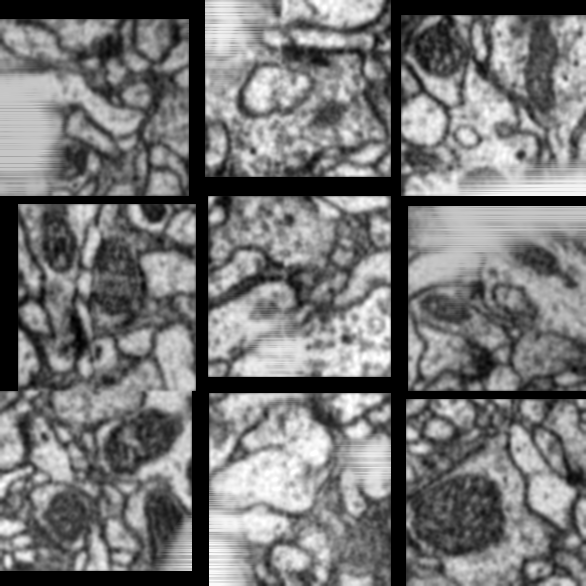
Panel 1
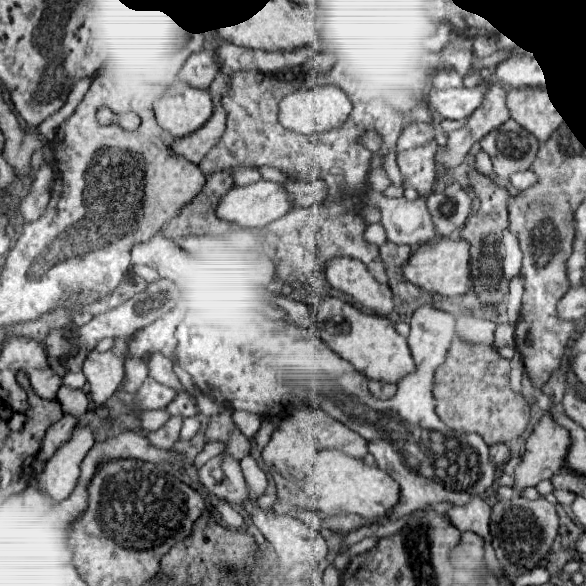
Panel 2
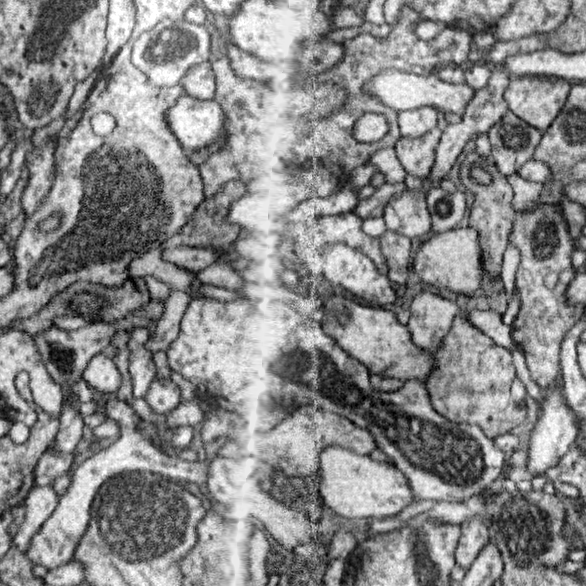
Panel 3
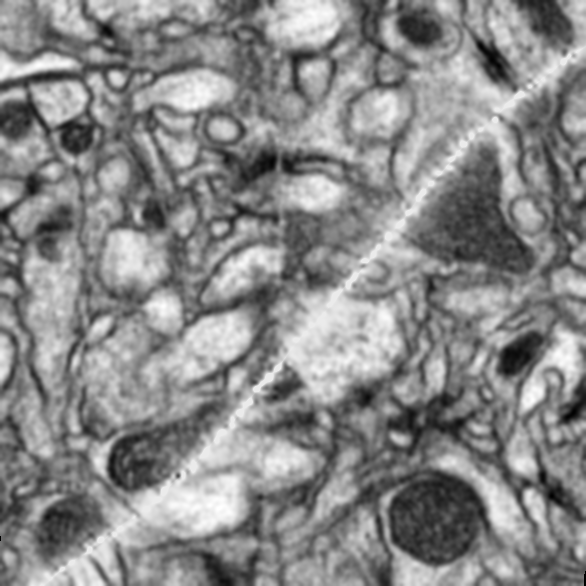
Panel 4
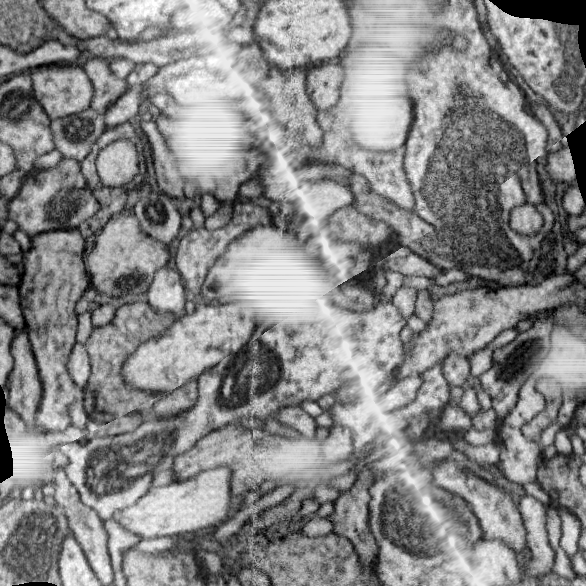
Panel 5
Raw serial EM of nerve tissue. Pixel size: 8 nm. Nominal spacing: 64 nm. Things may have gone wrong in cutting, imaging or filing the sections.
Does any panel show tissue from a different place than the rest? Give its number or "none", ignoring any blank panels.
none

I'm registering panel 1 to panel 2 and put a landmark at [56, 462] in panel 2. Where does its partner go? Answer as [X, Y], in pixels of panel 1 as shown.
[544, 470]

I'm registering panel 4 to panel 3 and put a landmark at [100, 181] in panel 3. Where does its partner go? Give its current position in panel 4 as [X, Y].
[475, 180]

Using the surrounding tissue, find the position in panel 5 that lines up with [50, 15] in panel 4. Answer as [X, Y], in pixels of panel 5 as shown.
[52, 6]

